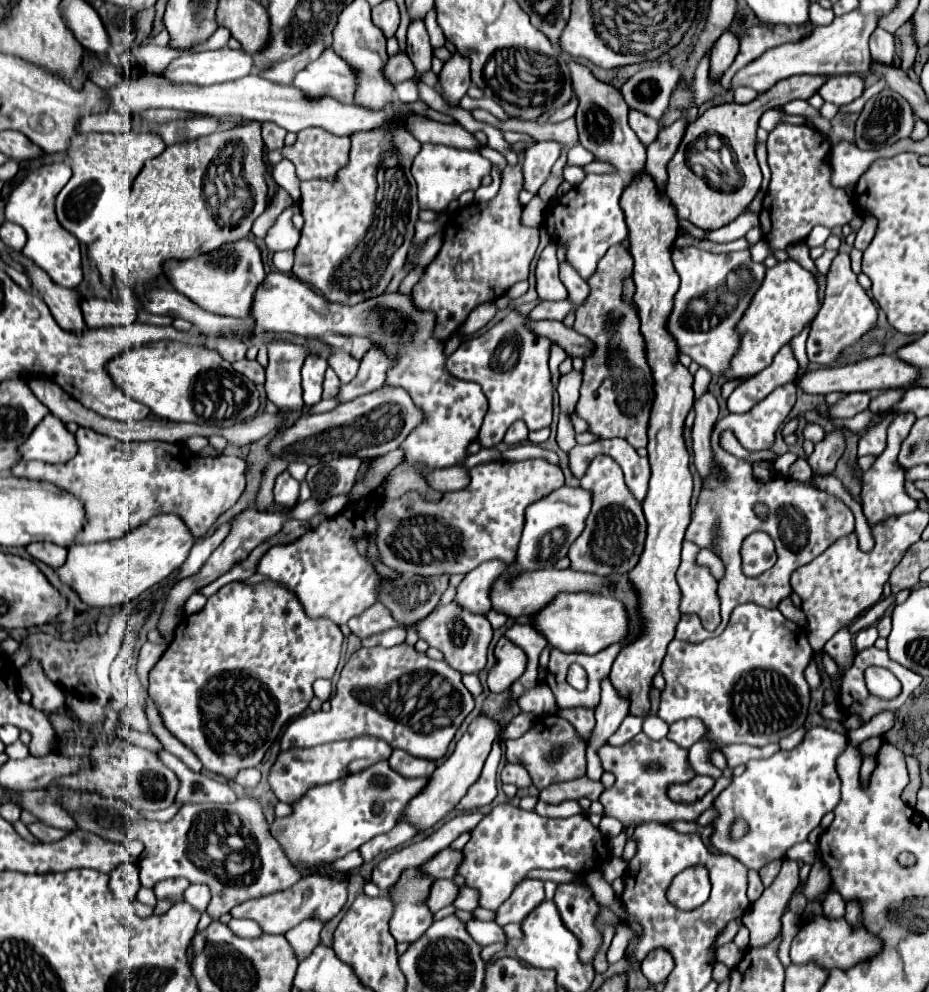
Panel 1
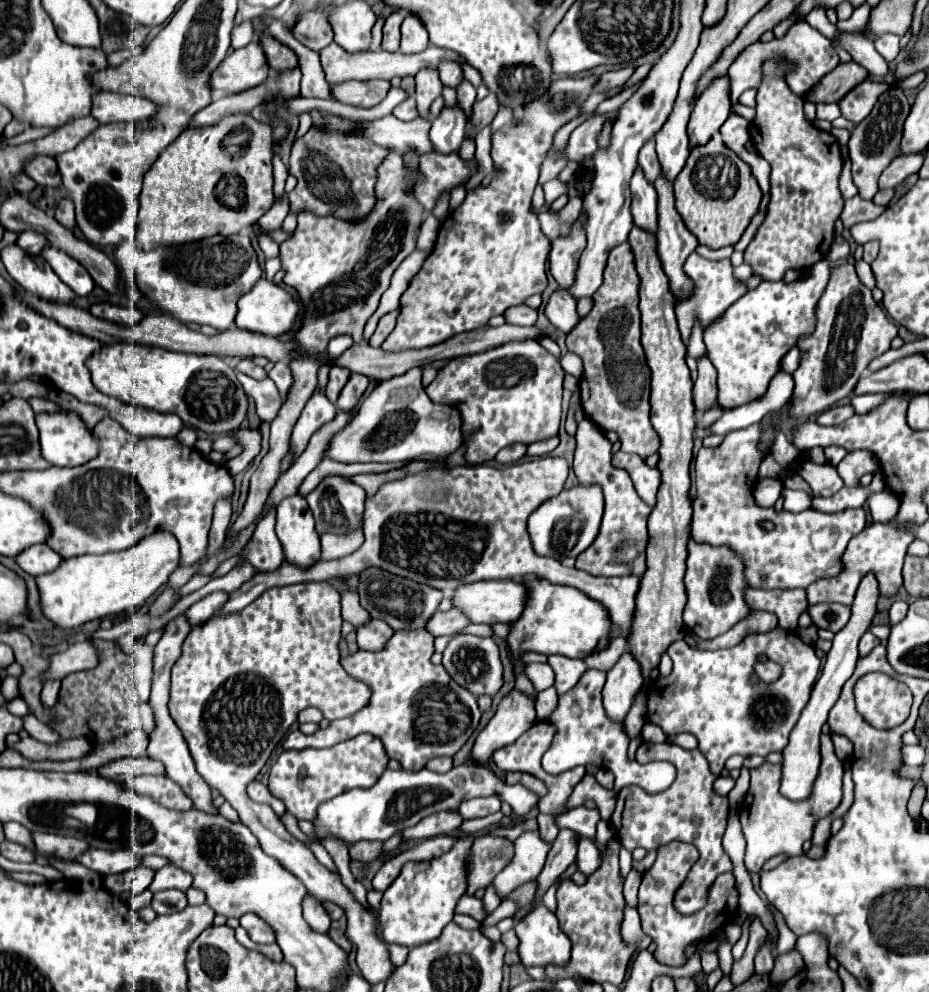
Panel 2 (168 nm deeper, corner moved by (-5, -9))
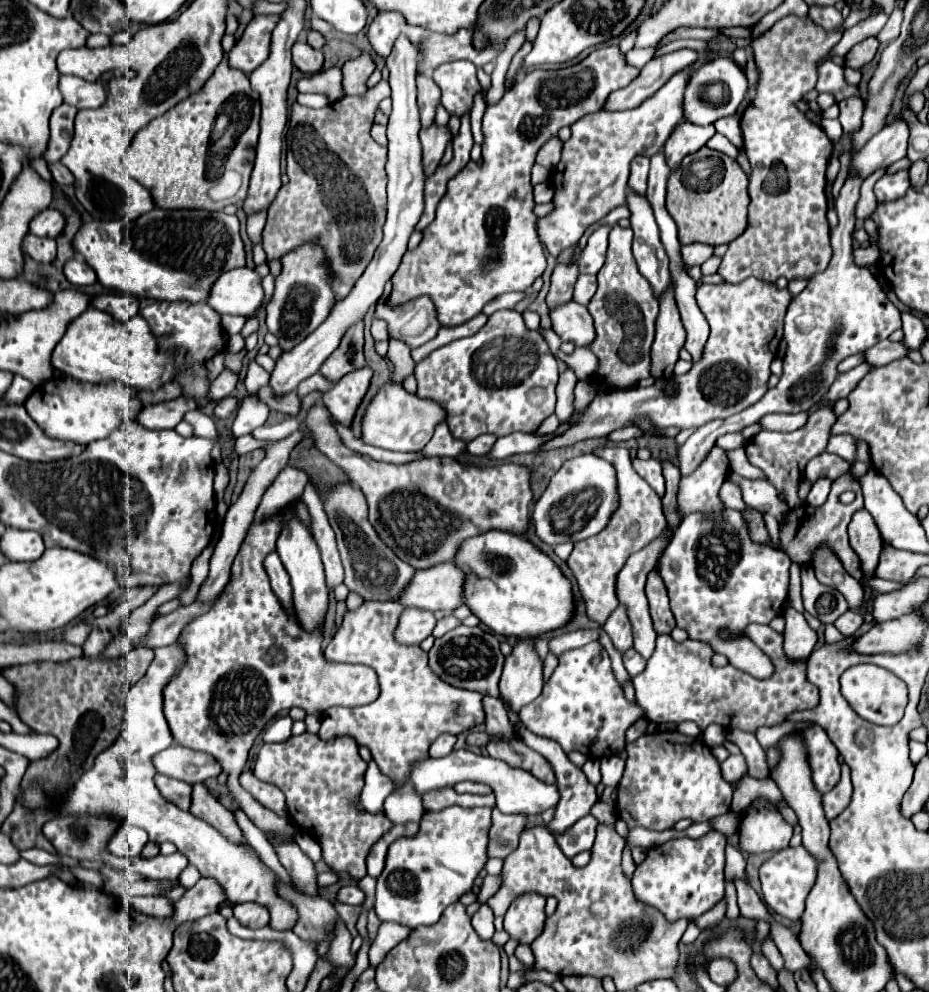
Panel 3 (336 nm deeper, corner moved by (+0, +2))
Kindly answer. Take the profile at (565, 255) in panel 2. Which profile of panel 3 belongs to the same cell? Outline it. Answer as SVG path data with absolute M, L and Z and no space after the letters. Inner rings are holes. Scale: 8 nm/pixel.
M700 55L700 61L682 69L680 73L674 73L660 91L656 91L636 109L616 113L598 111L594 115L582 117L572 125L572 135L564 143L562 159L550 177L556 207L548 217L538 219L540 241L546 245L552 257L558 257L564 249L578 245L580 237L592 223L600 221L614 207L624 205L632 157L650 157L652 153L656 153L656 149L664 147L672 129L684 117L682 105L684 89L690 81L688 77L692 77L692 73L696 73L708 61L710 57Z

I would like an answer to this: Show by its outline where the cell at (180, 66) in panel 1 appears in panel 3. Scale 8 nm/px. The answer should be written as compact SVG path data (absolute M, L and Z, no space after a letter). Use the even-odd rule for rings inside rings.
M256 15L244 35L236 41L232 51L228 53L230 69L238 69L250 75L258 65L268 59L270 49L270 35L276 27L276 15Z

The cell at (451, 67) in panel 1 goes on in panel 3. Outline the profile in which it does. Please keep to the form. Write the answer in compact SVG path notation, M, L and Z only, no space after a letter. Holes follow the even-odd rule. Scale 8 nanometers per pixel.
M432 123L428 129L420 131L420 143L422 143L422 155L424 155L424 171L426 175L434 173L434 169L438 167L448 143L452 141L452 131L450 127L440 127L436 123Z

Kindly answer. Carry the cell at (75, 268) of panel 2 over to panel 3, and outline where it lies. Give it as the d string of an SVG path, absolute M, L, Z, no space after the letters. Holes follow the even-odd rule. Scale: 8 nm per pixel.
M70 259L70 261L66 261L66 265L64 265L64 275L66 275L66 279L68 279L72 285L78 285L78 287L96 283L96 273L94 273L94 269L92 269L86 261L82 261L82 259Z

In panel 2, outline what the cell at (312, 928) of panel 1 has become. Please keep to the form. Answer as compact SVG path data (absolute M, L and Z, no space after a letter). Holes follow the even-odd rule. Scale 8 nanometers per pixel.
M309 892L305 894L305 900L303 900L303 918L305 922L315 930L315 932L327 932L329 930L329 916L321 904L321 900L317 900L315 896L311 896Z

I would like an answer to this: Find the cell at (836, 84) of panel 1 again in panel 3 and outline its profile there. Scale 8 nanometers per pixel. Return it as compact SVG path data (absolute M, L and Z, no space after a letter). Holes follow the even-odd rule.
M848 97L848 99L842 99L838 103L840 107L840 123L844 127L844 133L852 133L860 127L860 121L862 121L862 113L864 113L864 101L862 97Z

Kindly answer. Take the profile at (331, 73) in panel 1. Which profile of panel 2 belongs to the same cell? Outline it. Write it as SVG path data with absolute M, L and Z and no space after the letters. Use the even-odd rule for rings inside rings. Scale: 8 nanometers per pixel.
M329 44L325 50L321 50L321 64L325 70L325 78L329 84L339 84L339 82L347 82L347 80L373 80L373 78L381 78L381 80L391 80L393 76L405 78L405 76L415 76L419 70L423 68L437 68L437 64L441 60L453 60L457 64L463 64L465 60L461 60L461 56L457 56L451 50L441 50L437 46L429 46L425 52L421 54L411 54L405 56L401 52L389 54L389 52L343 52L339 44Z

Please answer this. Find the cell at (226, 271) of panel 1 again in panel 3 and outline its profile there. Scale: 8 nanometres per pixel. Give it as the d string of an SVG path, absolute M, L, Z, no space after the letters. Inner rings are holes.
M152 209L136 221L90 221L76 233L74 249L84 255L88 265L92 265L98 281L104 287L118 289L136 297L150 297L156 301L206 301L210 297L212 285L222 273L246 265L246 251L240 237L238 217L208 211Z

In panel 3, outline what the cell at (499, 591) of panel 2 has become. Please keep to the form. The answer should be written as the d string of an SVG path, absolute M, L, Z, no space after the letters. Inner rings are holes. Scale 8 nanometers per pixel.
M454 563L416 571L412 585L408 585L404 597L400 597L400 603L406 607L420 607L428 611L442 609L444 613L452 613L464 605L466 579L468 573Z

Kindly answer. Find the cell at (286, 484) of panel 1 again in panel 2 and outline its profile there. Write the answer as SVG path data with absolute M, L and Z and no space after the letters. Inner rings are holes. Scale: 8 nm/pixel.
M289 496L277 506L275 532L287 562L307 568L309 564L321 560L319 534L315 532L315 522L303 496Z

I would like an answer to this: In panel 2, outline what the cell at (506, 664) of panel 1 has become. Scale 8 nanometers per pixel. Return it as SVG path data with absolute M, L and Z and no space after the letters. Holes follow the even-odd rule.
M549 580L523 582L527 586L527 602L521 616L509 624L507 642L511 646L514 671L524 672L526 664L521 659L521 652L541 652L541 654L563 654L569 658L581 658L591 652L603 650L609 644L609 614L603 604L591 600L571 586L549 584Z

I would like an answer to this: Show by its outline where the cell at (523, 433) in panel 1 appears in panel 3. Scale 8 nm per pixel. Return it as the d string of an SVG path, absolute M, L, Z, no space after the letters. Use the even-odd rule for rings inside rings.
M480 435L480 437L476 437L474 441L470 441L468 443L468 451L472 453L472 455L486 455L486 453L490 453L490 449L494 447L494 443L496 443L496 435Z

